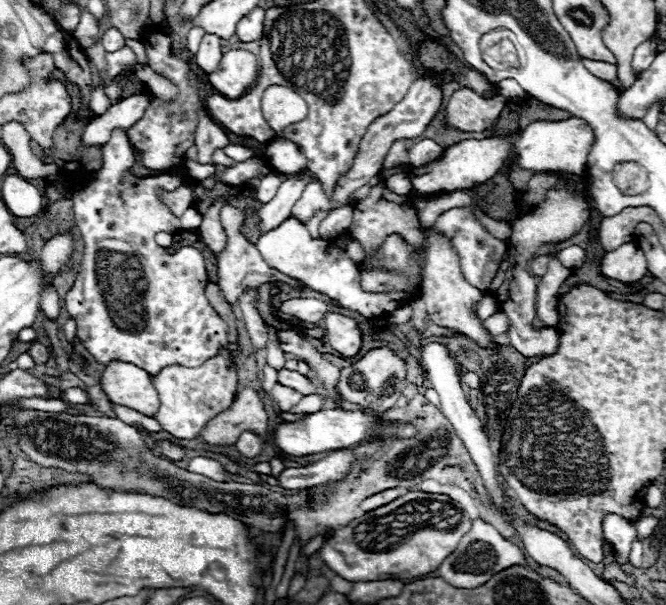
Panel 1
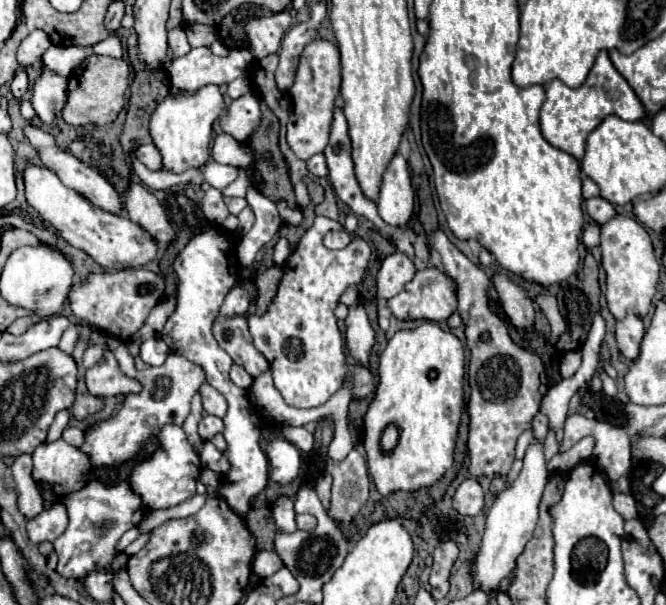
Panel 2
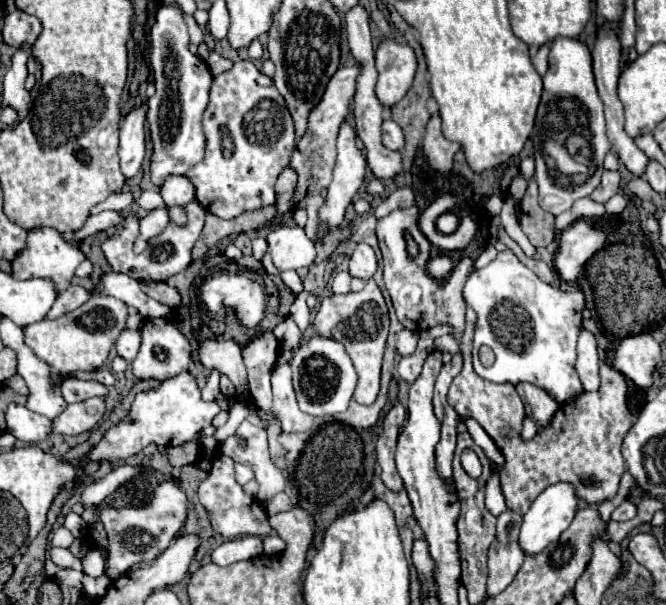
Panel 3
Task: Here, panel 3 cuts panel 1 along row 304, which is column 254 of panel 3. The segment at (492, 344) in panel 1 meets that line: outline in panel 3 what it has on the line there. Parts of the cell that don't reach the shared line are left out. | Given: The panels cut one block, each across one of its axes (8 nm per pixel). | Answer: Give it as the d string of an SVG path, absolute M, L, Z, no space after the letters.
M244 420L238 426L236 434L232 434L220 444L218 452L232 458L238 464L248 464L254 470L256 480L260 484L260 492L256 494L258 500L268 500L284 490L286 480L270 460L264 428L258 428Z

